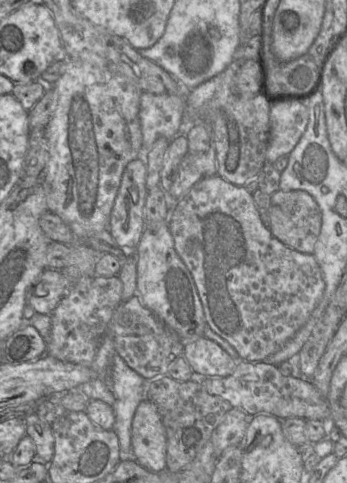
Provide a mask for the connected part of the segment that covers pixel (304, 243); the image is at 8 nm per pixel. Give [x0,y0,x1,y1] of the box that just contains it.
[269,190,322,254]

